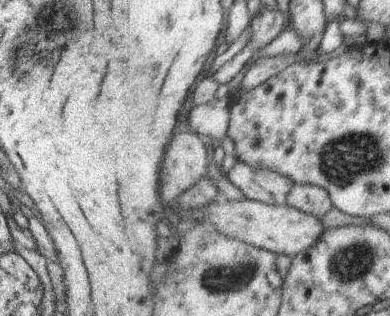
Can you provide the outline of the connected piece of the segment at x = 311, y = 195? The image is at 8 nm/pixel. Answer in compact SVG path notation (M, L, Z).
M294 184L287 204L318 218L334 207L330 193L324 187L313 184Z

